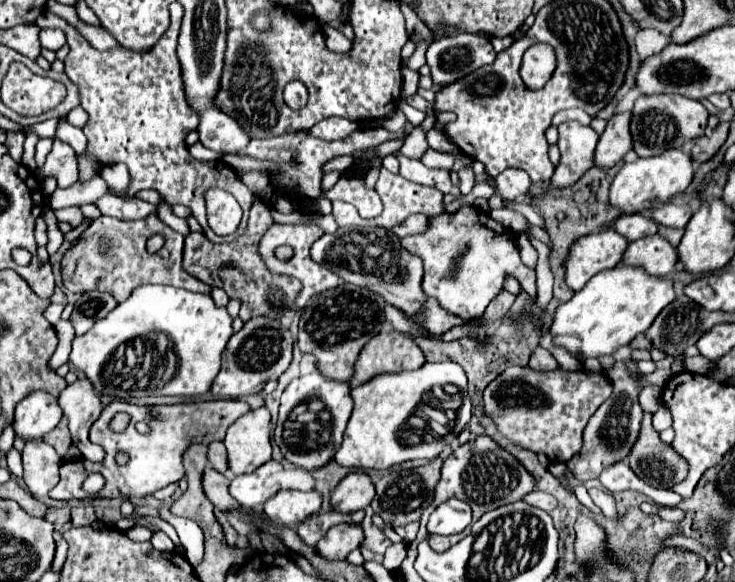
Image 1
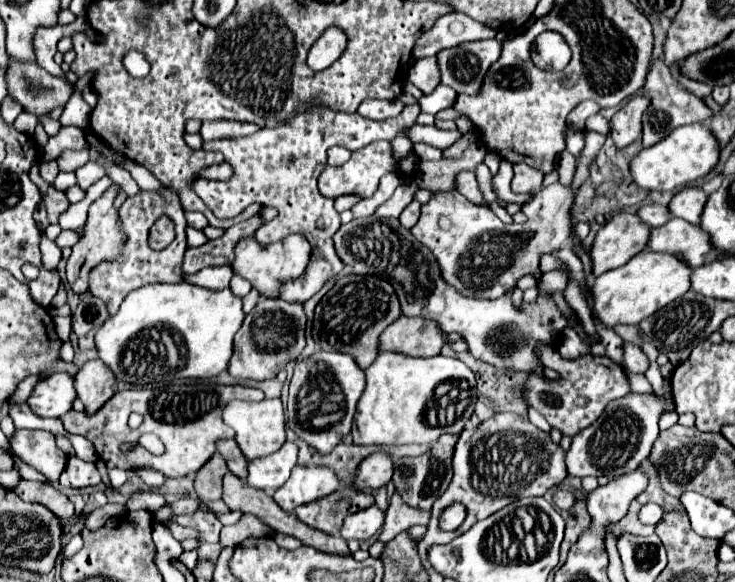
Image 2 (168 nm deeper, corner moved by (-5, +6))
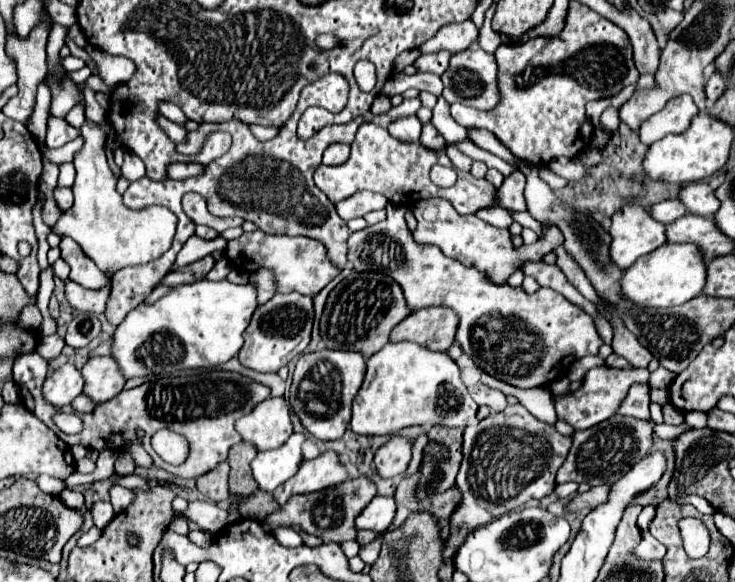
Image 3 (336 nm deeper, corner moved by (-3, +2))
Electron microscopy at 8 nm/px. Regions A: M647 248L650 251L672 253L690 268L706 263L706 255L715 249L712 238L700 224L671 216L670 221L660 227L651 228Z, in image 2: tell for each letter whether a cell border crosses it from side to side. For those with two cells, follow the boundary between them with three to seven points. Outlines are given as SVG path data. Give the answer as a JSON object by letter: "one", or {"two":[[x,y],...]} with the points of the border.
{"A":"one"}

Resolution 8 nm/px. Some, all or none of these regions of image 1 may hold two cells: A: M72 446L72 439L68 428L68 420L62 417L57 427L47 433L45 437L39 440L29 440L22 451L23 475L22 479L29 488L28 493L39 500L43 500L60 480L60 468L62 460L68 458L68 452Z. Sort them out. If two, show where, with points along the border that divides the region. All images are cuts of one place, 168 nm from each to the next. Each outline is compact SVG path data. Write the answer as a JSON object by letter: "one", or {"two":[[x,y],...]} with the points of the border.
{"A":{"two":[[41,440],[44,440],[61,460]]}}

